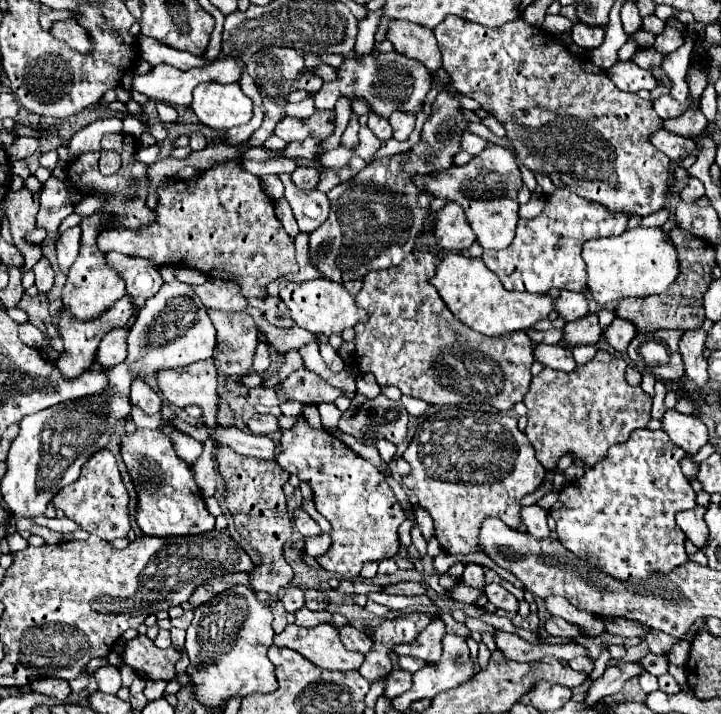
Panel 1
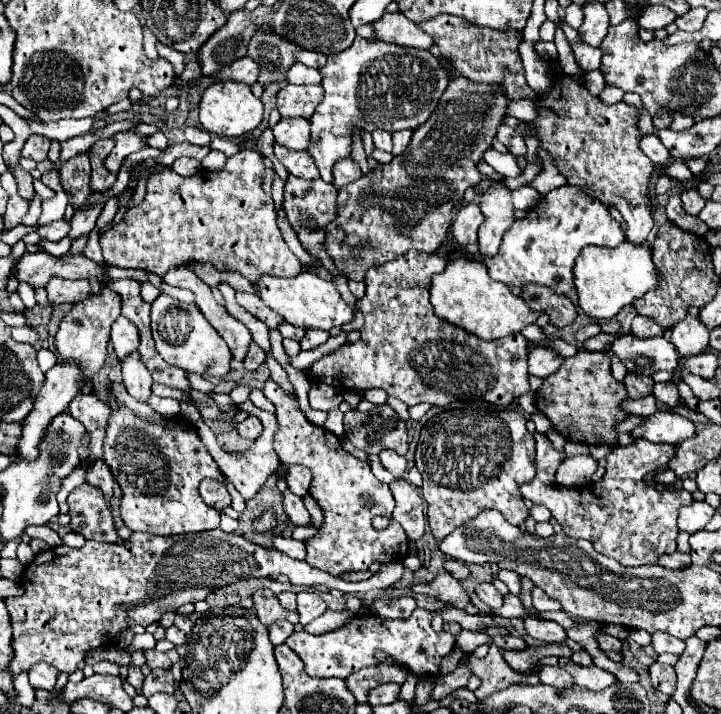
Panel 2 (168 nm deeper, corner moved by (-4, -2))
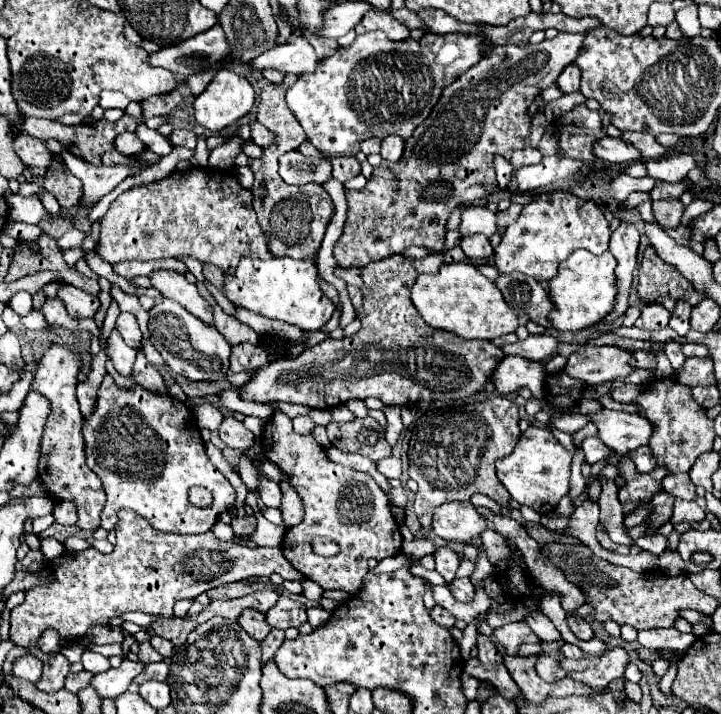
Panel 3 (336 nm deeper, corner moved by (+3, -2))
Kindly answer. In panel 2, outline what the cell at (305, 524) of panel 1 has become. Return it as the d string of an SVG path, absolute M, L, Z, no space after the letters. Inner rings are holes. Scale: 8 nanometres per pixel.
M286 489L286 491L282 491L282 507L294 525L310 525L310 515L302 503L302 497L298 497Z

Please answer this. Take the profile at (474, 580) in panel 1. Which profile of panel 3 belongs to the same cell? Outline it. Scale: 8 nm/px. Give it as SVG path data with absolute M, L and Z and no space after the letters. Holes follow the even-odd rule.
M439 547L433 555L435 555L435 563L437 563L435 571L441 573L447 583L453 581L453 579L455 579L455 571L457 571L457 567L459 567L459 557L457 557L457 553L455 553L453 549L449 549L449 547Z

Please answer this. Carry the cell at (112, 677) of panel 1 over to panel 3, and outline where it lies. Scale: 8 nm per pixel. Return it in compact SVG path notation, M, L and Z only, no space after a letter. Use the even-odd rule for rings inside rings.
M85 651L83 657L81 657L81 663L83 663L85 671L89 671L89 673L103 673L105 669L111 667L109 659L99 655L99 653L95 653L95 651Z

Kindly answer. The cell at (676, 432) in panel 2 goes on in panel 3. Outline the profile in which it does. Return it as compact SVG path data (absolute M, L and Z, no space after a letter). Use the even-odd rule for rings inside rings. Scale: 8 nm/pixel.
M599 409L591 415L591 421L599 429L599 439L615 451L607 464L617 465L625 453L647 445L653 435L653 423L643 415L633 415L625 411L605 411Z

